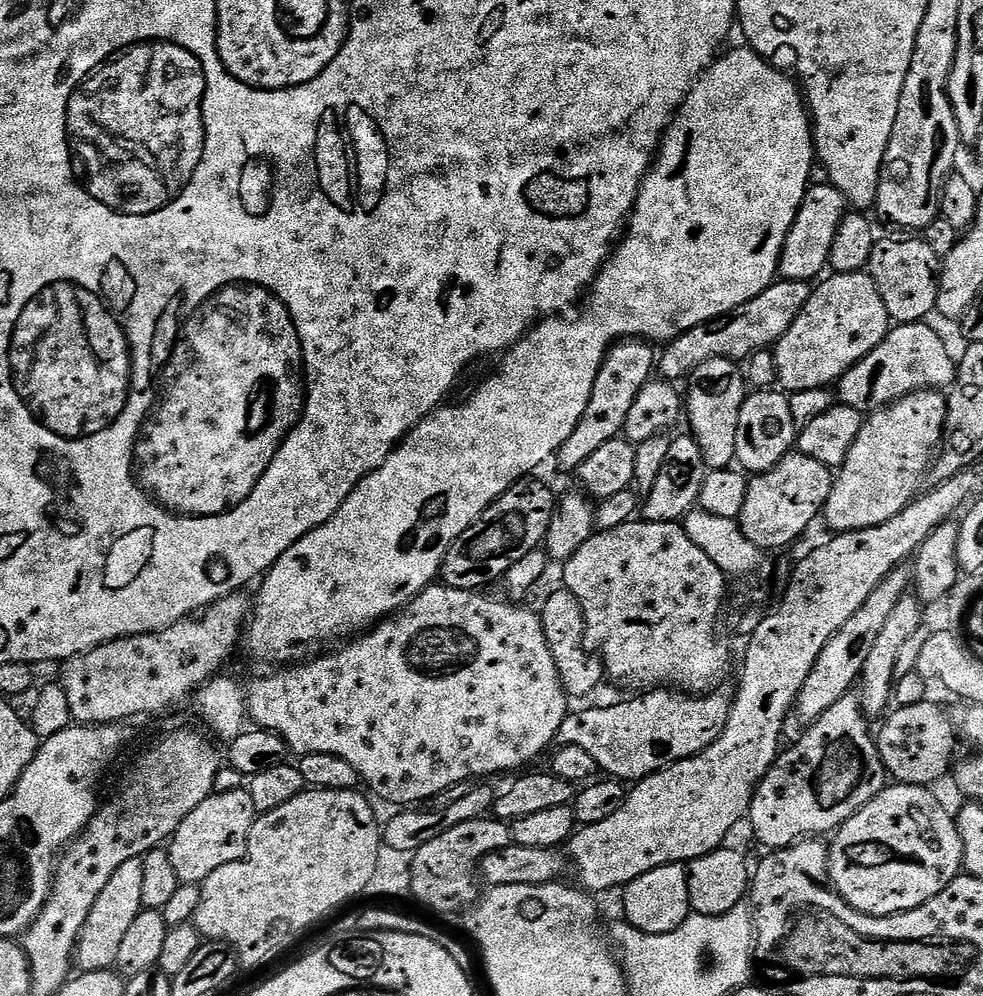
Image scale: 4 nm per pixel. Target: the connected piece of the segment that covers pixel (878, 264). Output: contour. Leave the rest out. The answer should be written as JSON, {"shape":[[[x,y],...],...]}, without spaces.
{"shape":[[[922,238],[916,240],[877,239],[867,266],[868,275],[874,278],[882,302],[886,302],[889,321],[896,324],[918,324],[936,312],[940,293],[940,266],[942,260],[926,246]]]}

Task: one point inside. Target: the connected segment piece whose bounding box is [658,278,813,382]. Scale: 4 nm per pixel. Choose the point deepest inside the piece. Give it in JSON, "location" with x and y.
{"location":[756,326]}

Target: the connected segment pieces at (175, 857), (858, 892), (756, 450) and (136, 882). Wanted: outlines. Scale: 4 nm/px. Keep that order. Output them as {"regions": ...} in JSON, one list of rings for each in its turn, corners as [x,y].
{"regions":[[[[247,787],[230,790],[230,794],[213,792],[206,798],[206,802],[194,806],[194,810],[182,818],[166,848],[180,883],[201,885],[206,878],[210,878],[210,874],[214,874],[214,870],[241,860],[248,852],[250,830],[257,815]]],[[[889,783],[858,814],[837,828],[828,849],[828,879],[831,887],[854,910],[867,916],[897,916],[942,894],[964,866],[964,847],[957,817],[940,805],[931,787],[923,784]]],[[[752,390],[744,397],[744,405],[738,414],[738,442],[734,445],[734,460],[745,473],[759,474],[776,468],[798,444],[798,429],[794,414],[790,414],[788,396],[780,390]]],[[[130,858],[130,862],[122,862],[110,882],[98,894],[98,899],[90,909],[90,916],[86,918],[86,924],[82,926],[82,932],[76,943],[75,967],[80,972],[93,972],[94,970],[115,969],[118,962],[118,949],[134,918],[144,911],[142,906],[142,859]]]]}

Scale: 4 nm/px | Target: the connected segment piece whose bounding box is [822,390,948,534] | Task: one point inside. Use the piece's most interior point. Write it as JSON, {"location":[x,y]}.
{"location":[897,446]}

